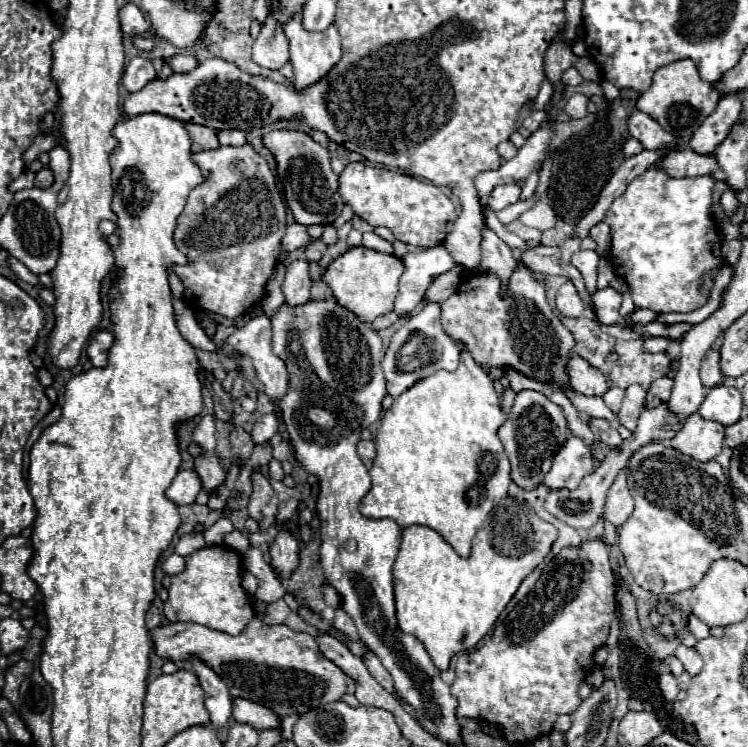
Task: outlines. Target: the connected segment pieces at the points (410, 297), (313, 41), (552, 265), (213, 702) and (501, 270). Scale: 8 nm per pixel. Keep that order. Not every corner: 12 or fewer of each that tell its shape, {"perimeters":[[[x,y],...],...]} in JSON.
{"perimeters":[[[443,246],[409,252],[395,312],[409,314],[433,276],[455,266]],[[283,24],[295,88],[313,86],[341,60],[335,24],[307,32]],[[553,246],[517,250],[519,260],[543,276],[567,277],[587,308],[591,298],[580,272]],[[203,660],[191,664],[205,692],[211,724],[227,724],[233,706],[227,684]],[[489,228],[483,230],[481,268],[501,280],[505,296],[517,258]]]}

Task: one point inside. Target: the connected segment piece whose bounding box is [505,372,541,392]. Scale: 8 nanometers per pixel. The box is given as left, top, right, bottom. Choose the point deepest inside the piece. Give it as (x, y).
(517, 381)

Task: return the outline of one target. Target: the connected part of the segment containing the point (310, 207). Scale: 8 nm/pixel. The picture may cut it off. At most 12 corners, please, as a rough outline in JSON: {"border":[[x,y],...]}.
{"border":[[271,130],[285,200],[299,224],[343,210],[329,152],[301,130]]}

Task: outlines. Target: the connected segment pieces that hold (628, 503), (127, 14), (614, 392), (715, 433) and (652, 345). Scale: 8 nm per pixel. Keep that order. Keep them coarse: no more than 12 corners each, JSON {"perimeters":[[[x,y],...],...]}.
{"perimeters":[[[627,472],[609,488],[603,518],[621,526],[633,510]],[[131,2],[121,8],[121,30],[141,36],[151,24]],[[609,388],[605,404],[617,414],[625,396],[623,388]],[[699,414],[685,420],[671,446],[695,460],[723,450],[723,426]],[[647,338],[647,352],[665,352],[669,338]]]}

